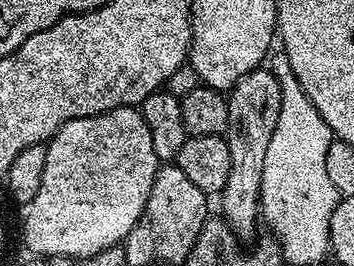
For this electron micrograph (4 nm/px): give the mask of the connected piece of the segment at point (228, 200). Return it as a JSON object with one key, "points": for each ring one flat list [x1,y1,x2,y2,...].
{"points":[[257,69,235,83,232,90,227,92,226,98,230,113,226,132,230,149,230,177,226,177,226,185,218,193,219,214,237,237,244,237,251,233,256,219,258,223,262,165,266,165,266,149,270,146,274,125,278,123,280,86,272,71]]}

